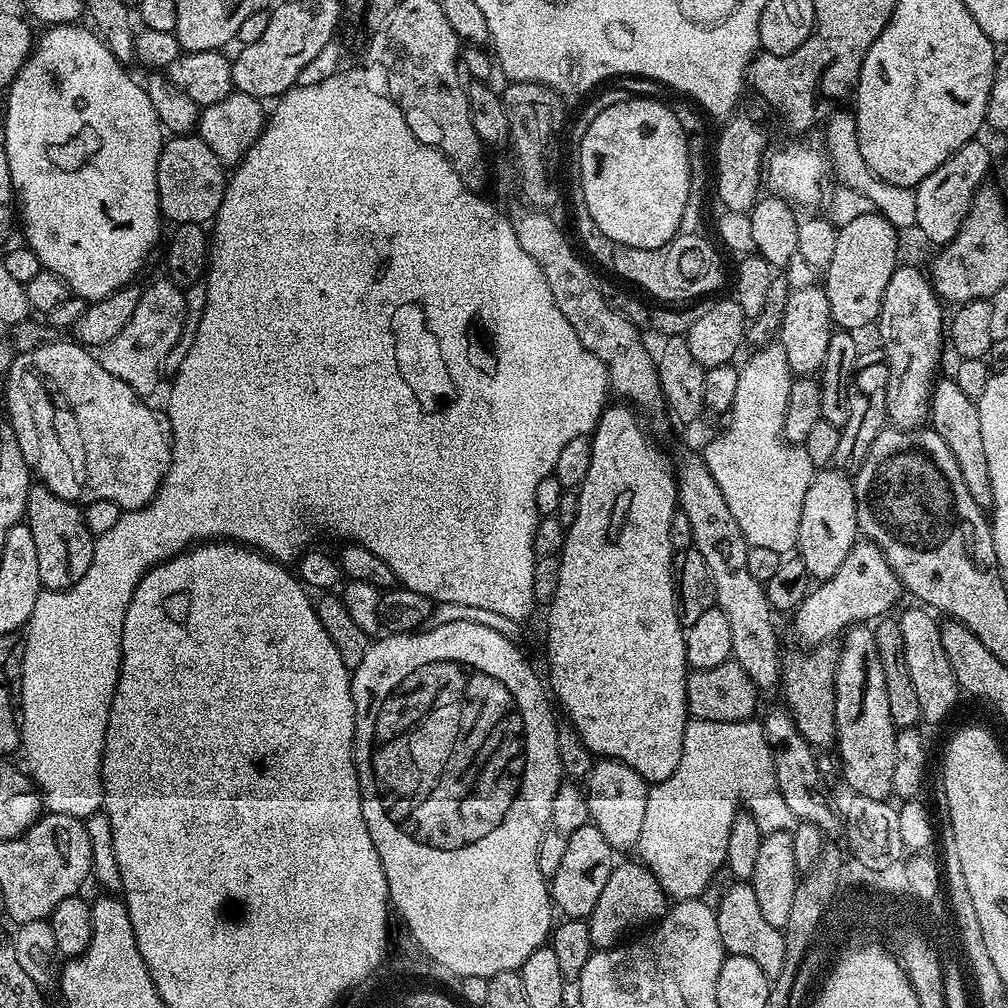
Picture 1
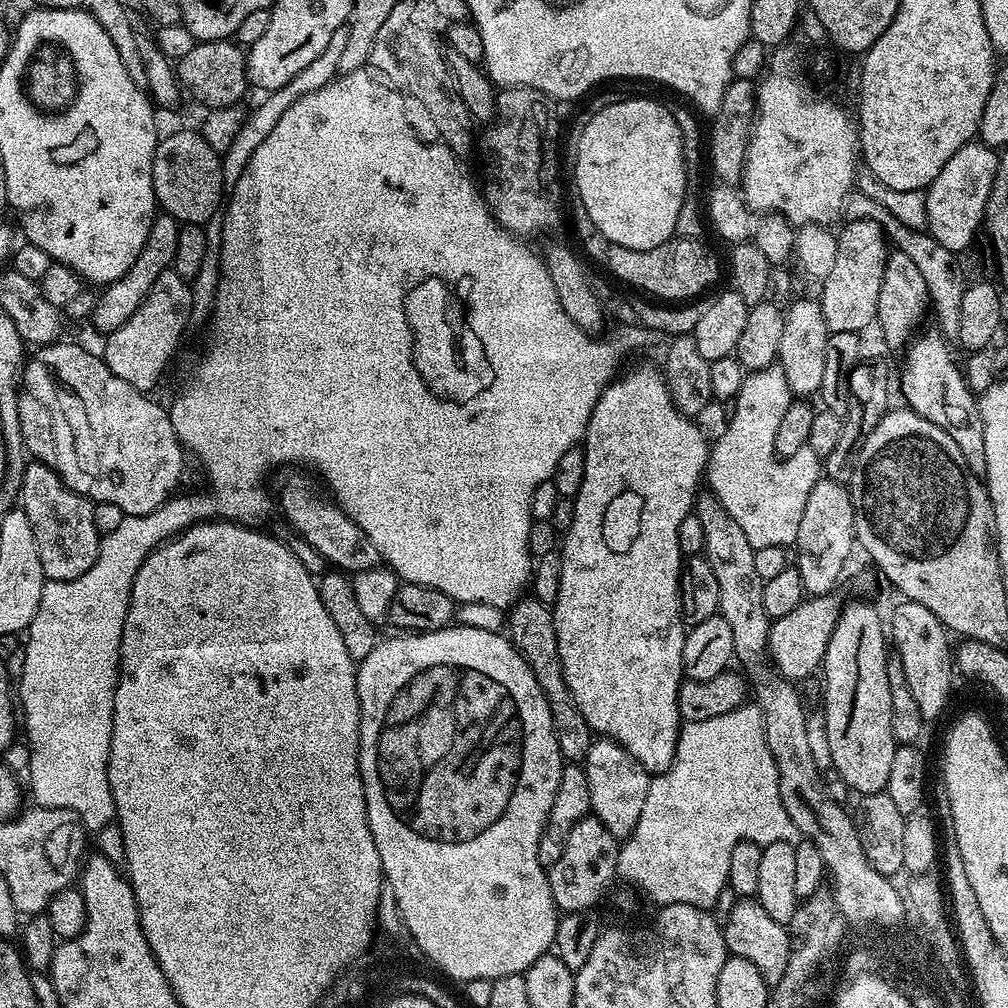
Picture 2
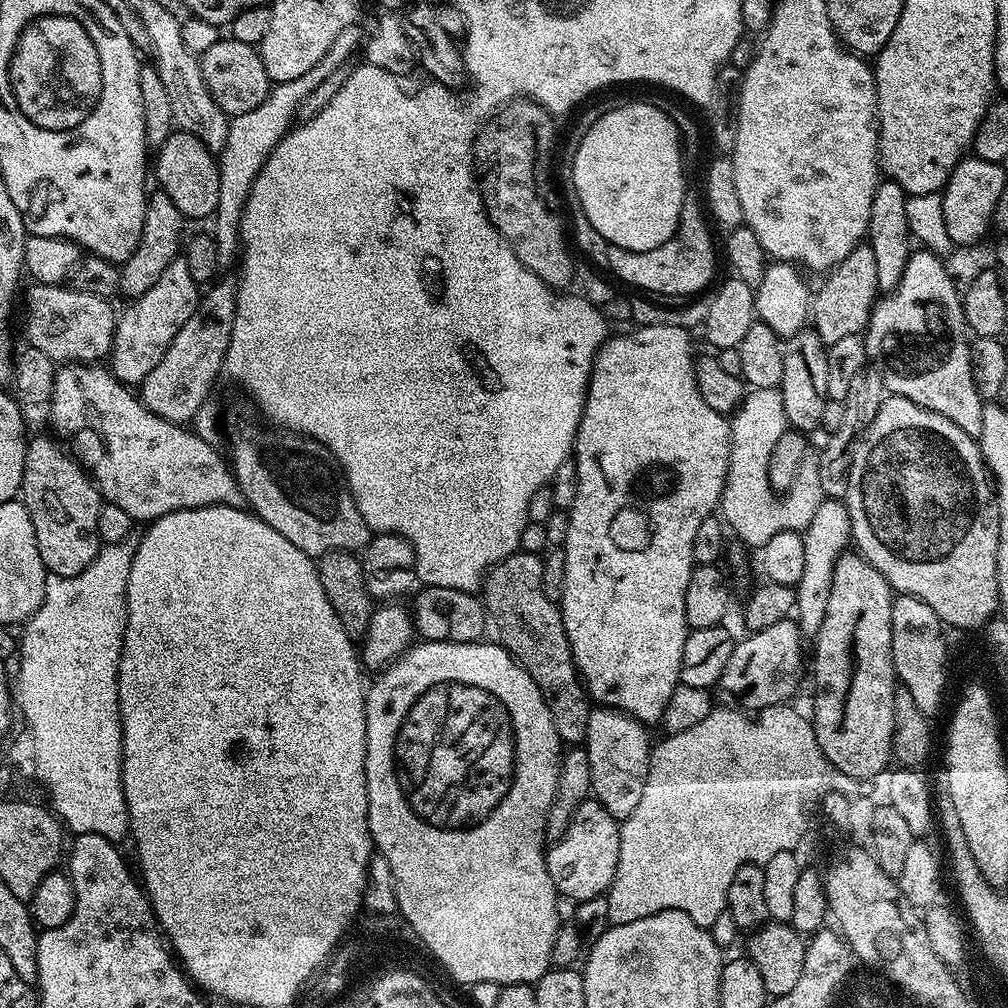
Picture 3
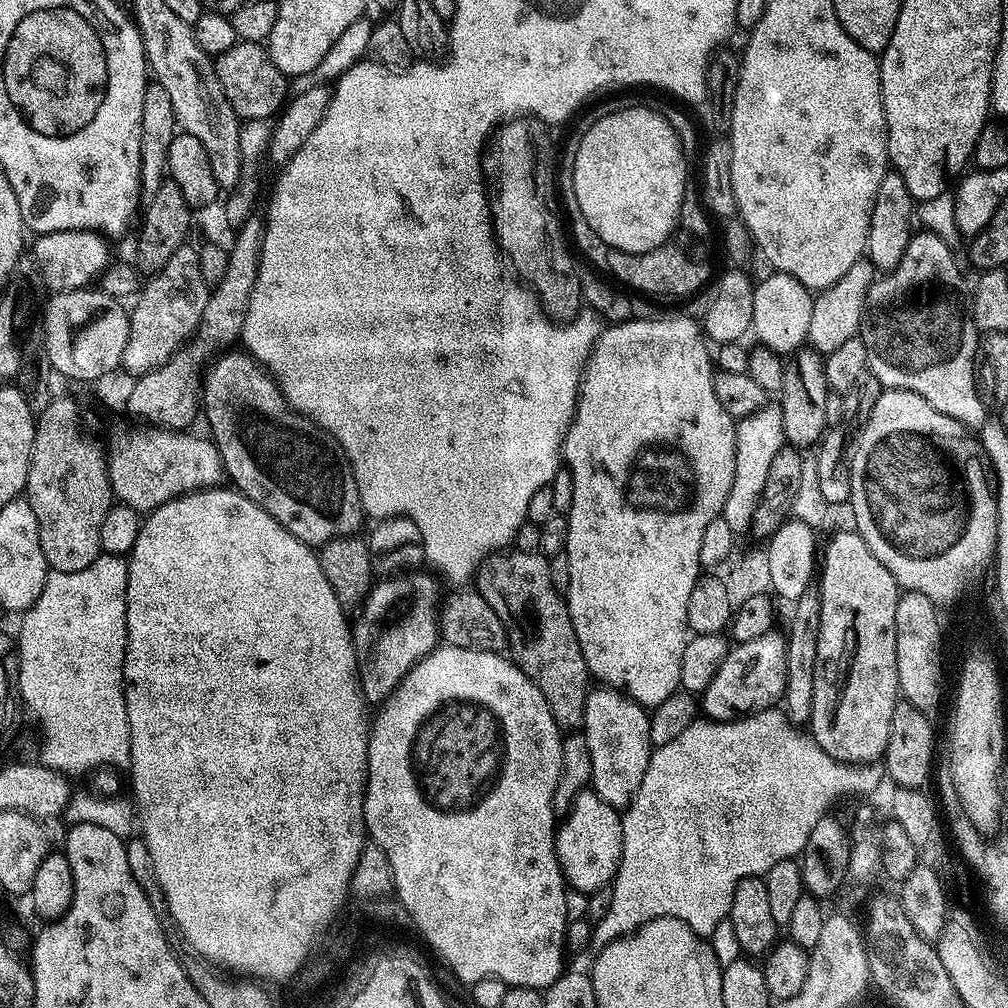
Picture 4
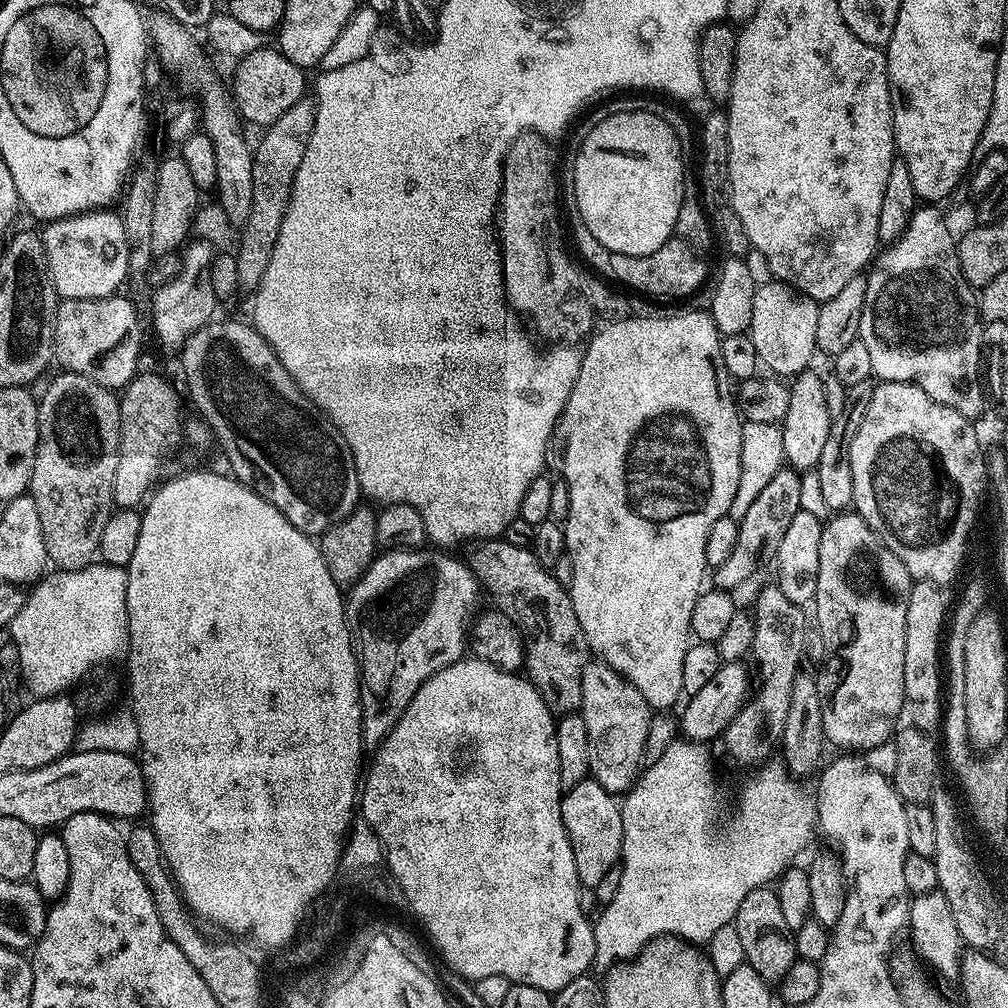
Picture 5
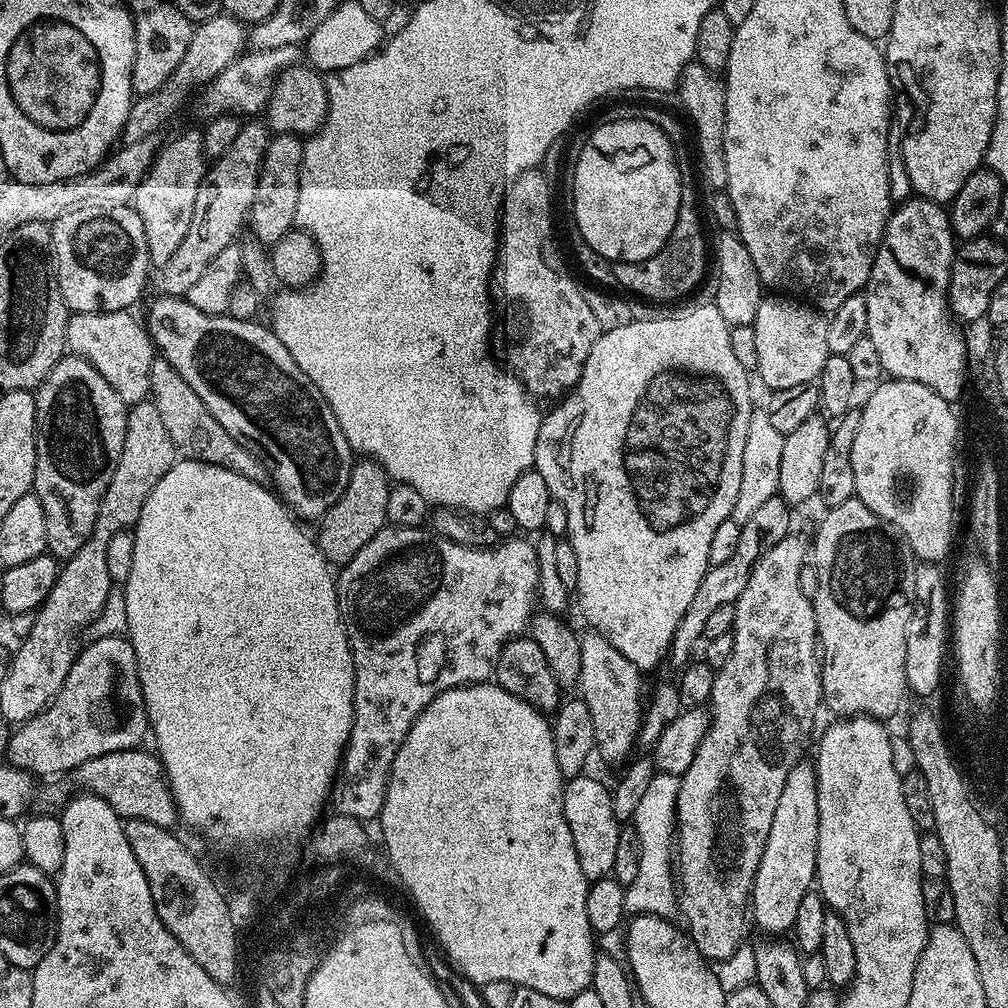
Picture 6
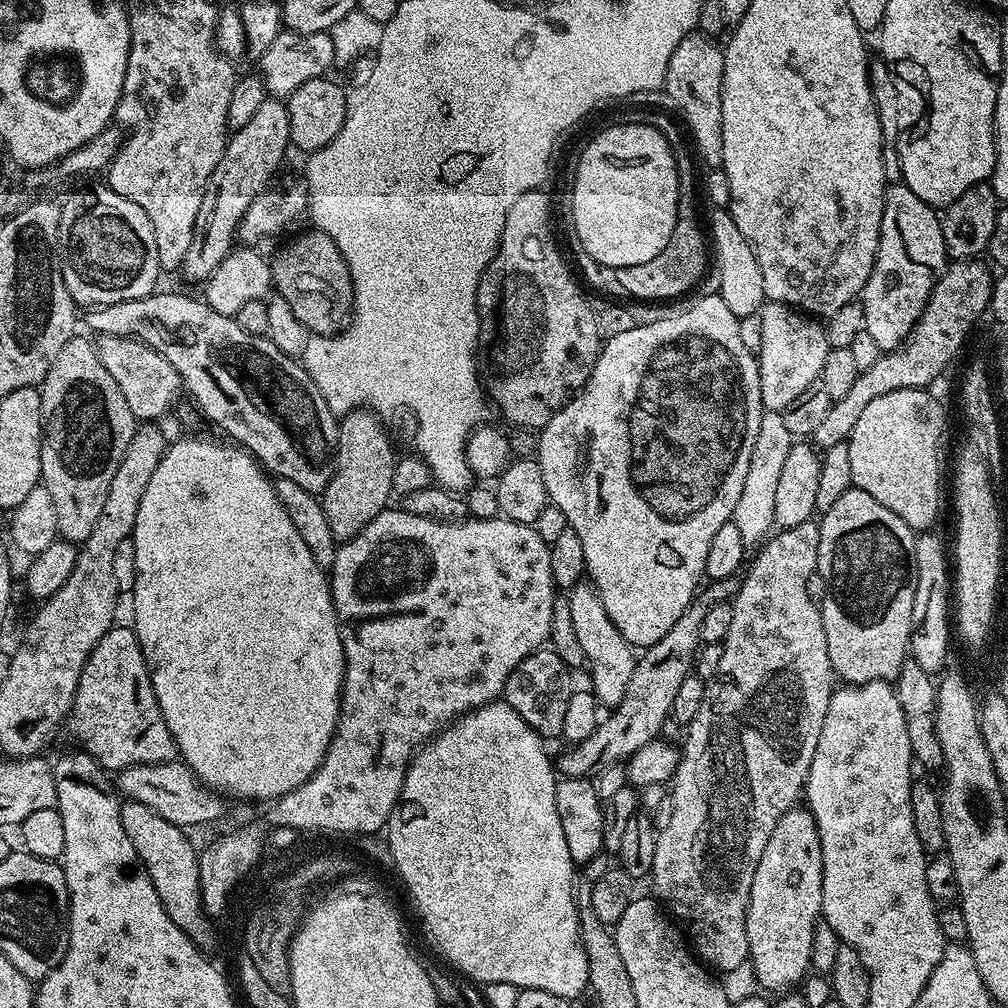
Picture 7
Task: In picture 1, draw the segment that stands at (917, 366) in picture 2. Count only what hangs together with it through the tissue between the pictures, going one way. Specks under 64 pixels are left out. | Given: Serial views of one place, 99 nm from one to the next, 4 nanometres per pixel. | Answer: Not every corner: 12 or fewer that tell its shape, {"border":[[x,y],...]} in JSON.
{"border":[[935,381],[930,427],[958,458],[974,502],[992,507],[976,401]]}

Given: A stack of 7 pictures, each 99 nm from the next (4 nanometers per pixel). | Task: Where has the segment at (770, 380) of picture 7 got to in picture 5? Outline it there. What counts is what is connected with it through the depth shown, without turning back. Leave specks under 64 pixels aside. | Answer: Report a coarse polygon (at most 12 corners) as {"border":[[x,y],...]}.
{"border":[[761,283],[750,335],[761,365],[795,378],[817,355],[820,304]]}

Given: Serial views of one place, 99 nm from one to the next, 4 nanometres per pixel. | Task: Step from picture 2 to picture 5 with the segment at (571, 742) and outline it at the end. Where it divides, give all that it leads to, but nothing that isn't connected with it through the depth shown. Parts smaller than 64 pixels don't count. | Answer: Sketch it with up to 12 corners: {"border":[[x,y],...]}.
{"border":[[531,548],[466,563],[524,636],[527,679],[576,714],[590,663],[569,589]]}

